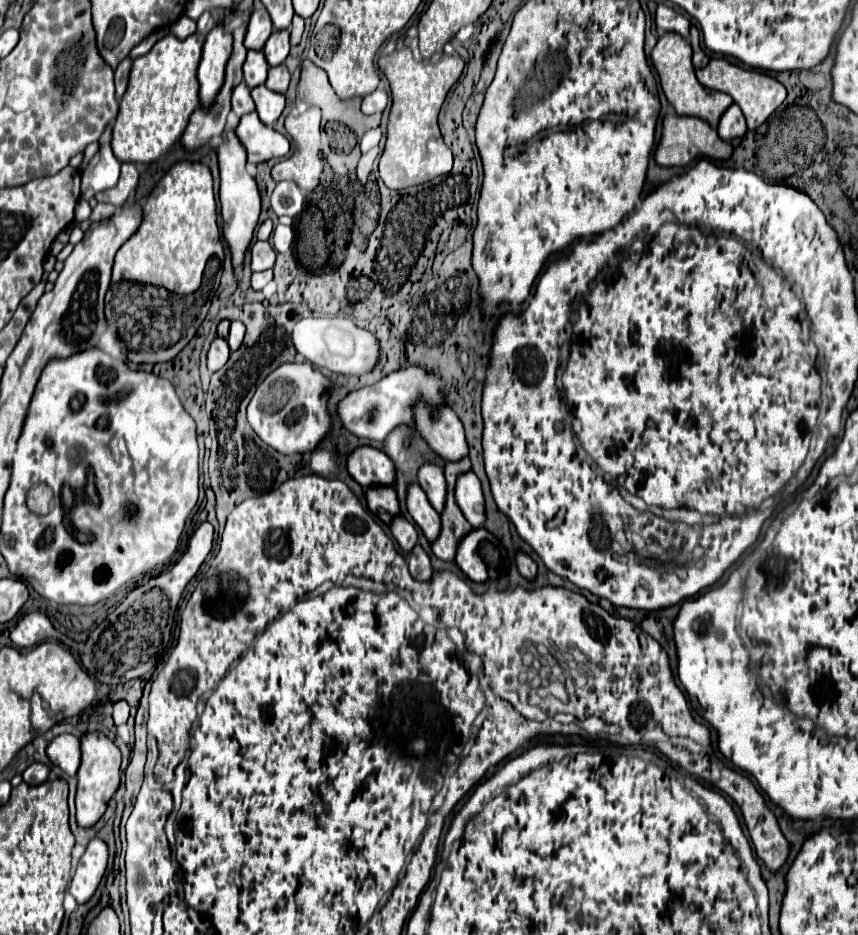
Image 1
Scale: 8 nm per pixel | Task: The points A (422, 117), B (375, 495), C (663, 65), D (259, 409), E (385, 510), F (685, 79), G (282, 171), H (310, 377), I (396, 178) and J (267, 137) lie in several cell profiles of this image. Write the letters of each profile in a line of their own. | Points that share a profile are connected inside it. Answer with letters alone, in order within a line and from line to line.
A I
B E
C F
D H
G
J

